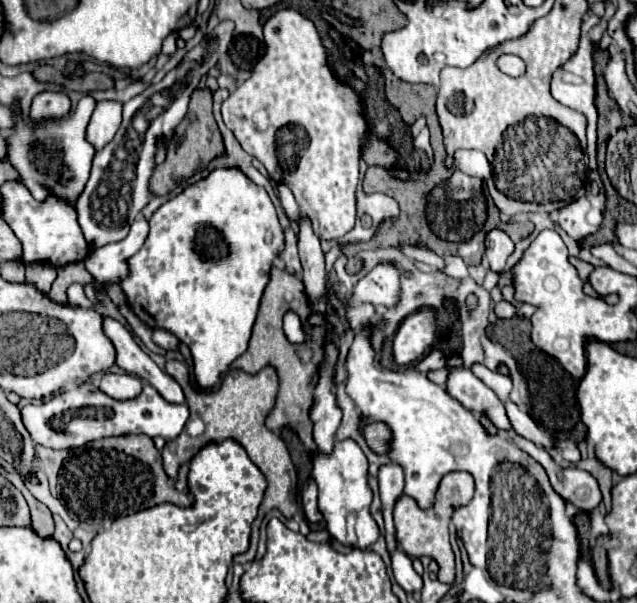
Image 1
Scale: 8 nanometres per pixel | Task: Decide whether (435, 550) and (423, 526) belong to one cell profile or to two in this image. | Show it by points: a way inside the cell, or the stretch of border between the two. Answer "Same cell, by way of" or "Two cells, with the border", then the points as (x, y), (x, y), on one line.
Same cell, by way of (437, 536)

